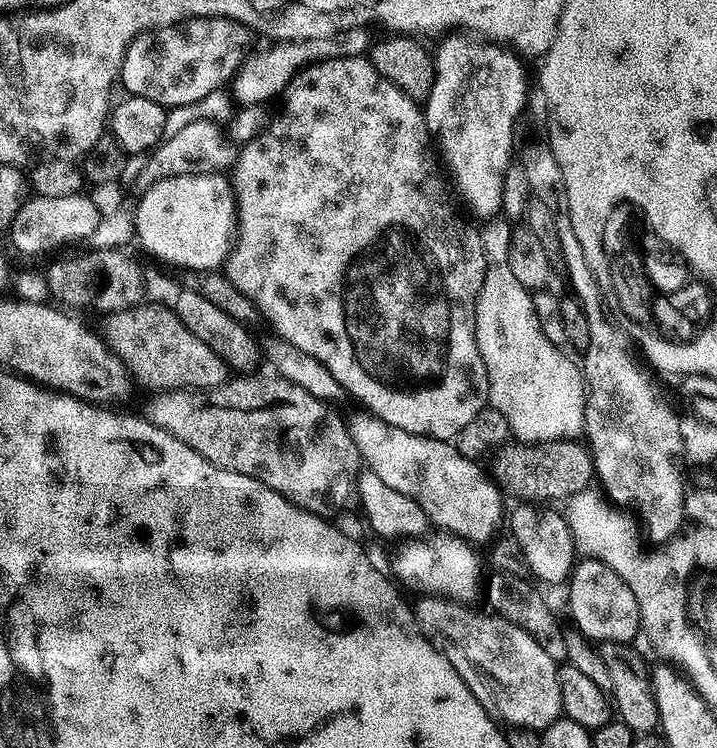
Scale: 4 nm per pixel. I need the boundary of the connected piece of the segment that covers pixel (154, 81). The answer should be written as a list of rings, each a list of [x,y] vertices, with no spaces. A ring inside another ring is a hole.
[[[211,16],[209,20],[190,20],[183,27],[173,26],[144,32],[129,41],[126,58],[120,67],[119,87],[124,87],[123,91],[129,96],[150,98],[150,102],[158,102],[167,109],[198,102],[212,92],[221,91],[225,87],[223,84],[228,84],[235,77],[240,65],[249,55],[252,40],[254,36],[248,28],[232,19],[222,20],[217,16]]]

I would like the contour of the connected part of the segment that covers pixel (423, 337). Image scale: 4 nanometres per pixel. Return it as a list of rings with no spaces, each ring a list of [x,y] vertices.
[[[364,56],[338,58],[337,60],[324,60],[305,64],[298,72],[293,74],[292,80],[289,81],[282,93],[282,100],[285,100],[284,113],[277,120],[275,117],[260,135],[253,136],[252,141],[243,145],[237,157],[236,167],[231,169],[230,172],[230,183],[236,194],[237,202],[238,237],[235,239],[232,251],[229,253],[226,261],[226,275],[228,280],[234,282],[234,286],[238,286],[238,290],[242,290],[242,294],[246,294],[246,298],[250,298],[250,302],[254,302],[254,306],[260,311],[261,317],[265,321],[269,320],[272,323],[272,328],[276,331],[273,333],[279,339],[290,342],[290,346],[298,346],[298,350],[302,350],[302,354],[310,354],[310,358],[318,358],[318,362],[322,362],[322,366],[326,366],[330,370],[330,374],[334,374],[334,378],[338,378],[338,382],[344,387],[345,393],[349,397],[353,396],[358,403],[365,404],[368,407],[365,409],[376,419],[390,426],[394,426],[398,430],[406,430],[410,434],[429,436],[435,440],[455,441],[460,432],[466,430],[468,423],[481,410],[489,407],[490,404],[488,398],[488,371],[482,362],[482,354],[478,350],[478,342],[476,341],[476,303],[480,297],[482,282],[484,281],[484,275],[488,269],[489,262],[484,257],[484,241],[481,233],[479,231],[475,232],[456,213],[456,208],[452,205],[451,198],[448,197],[448,188],[444,185],[445,177],[442,175],[441,165],[434,155],[434,148],[430,143],[430,137],[428,135],[428,124],[424,120],[421,105],[417,101],[411,100],[402,90],[398,90],[398,86],[394,86],[389,80],[382,78],[382,74],[378,74],[378,70],[374,70],[371,60]]]

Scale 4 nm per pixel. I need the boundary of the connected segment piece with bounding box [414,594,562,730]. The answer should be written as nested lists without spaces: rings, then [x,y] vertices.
[[[424,594],[419,597],[420,601],[415,601],[414,611],[416,614],[415,624],[420,628],[420,633],[427,640],[439,648],[442,655],[452,663],[457,676],[461,676],[468,683],[468,689],[478,698],[478,702],[482,702],[482,706],[490,713],[497,721],[503,722],[505,725],[511,726],[516,730],[543,730],[548,728],[555,720],[561,719],[562,716],[562,694],[558,694],[558,674],[556,673],[558,664],[550,658],[550,654],[546,654],[546,650],[542,650],[542,646],[538,646],[538,642],[534,642],[534,638],[530,638],[530,634],[526,634],[526,630],[522,630],[518,626],[514,626],[509,620],[504,620],[501,616],[493,614],[491,611],[483,610],[484,612],[475,612],[472,608],[467,608],[467,603],[461,602],[456,598],[440,596],[437,594]]]

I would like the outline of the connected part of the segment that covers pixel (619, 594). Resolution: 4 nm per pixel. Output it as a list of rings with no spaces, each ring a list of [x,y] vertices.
[[[584,558],[573,567],[567,581],[568,608],[572,611],[575,631],[581,632],[592,642],[628,644],[641,635],[640,611],[634,598],[634,590],[606,562]]]

